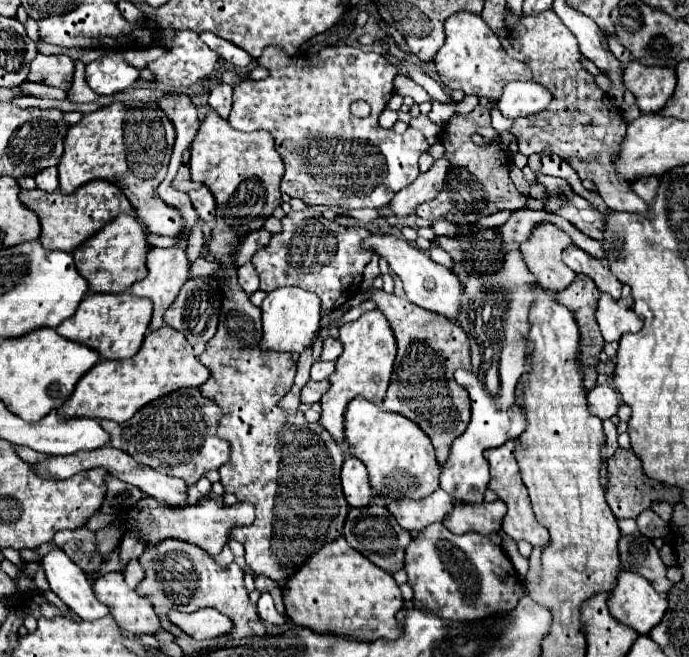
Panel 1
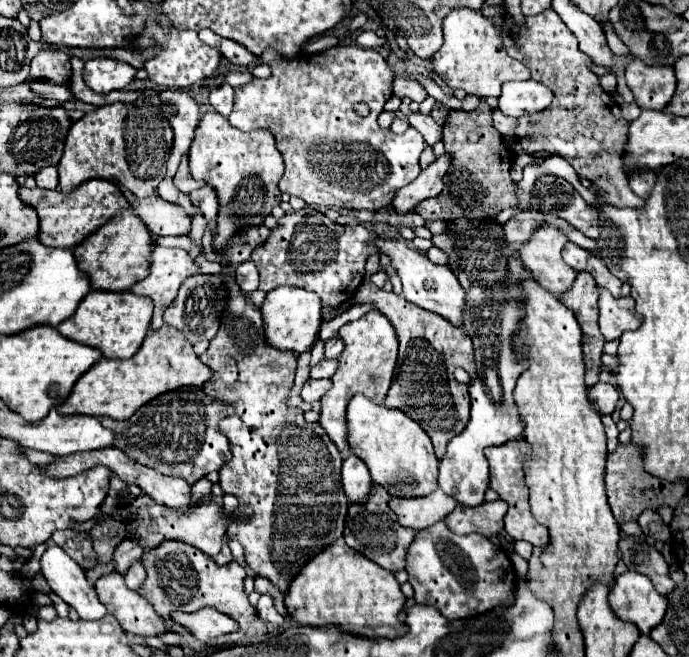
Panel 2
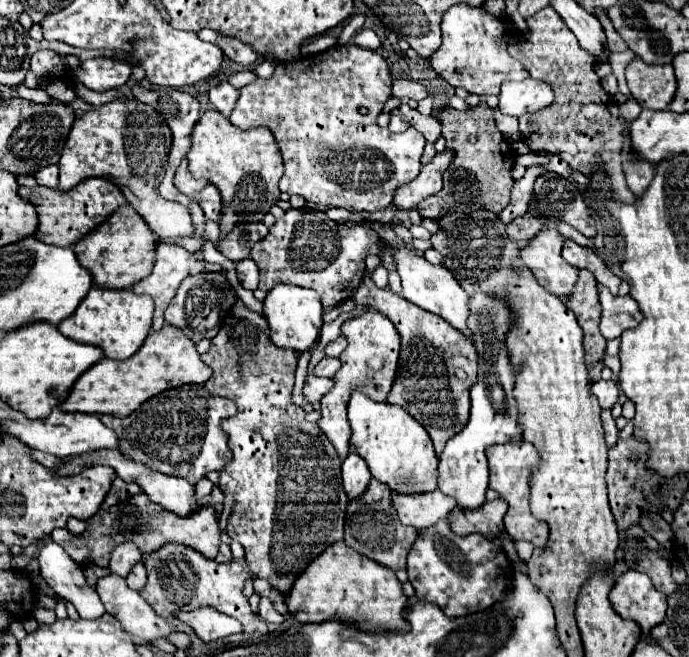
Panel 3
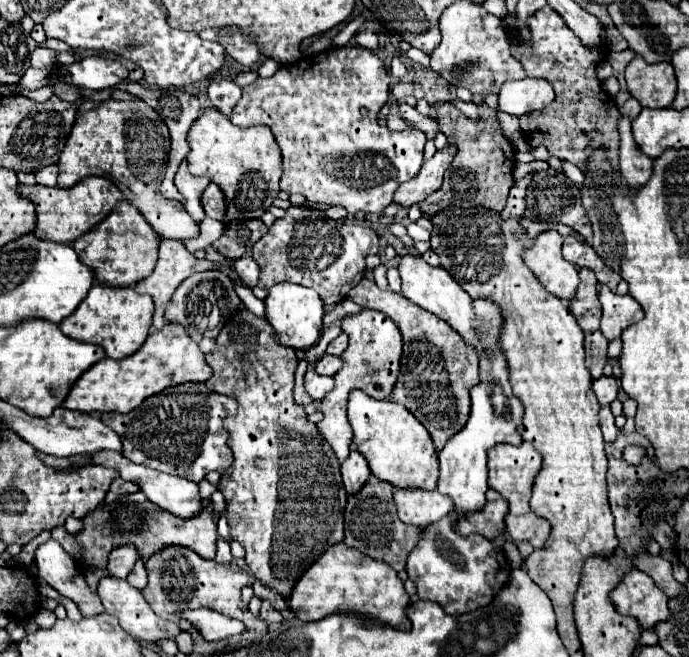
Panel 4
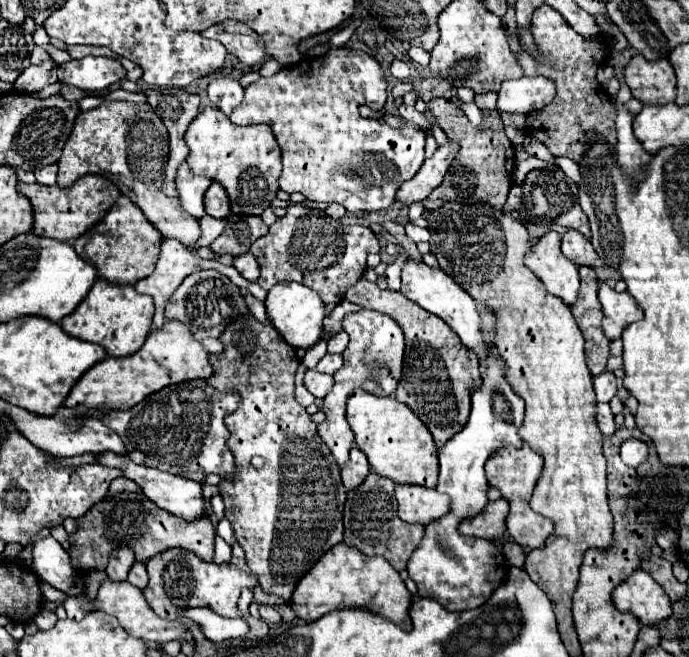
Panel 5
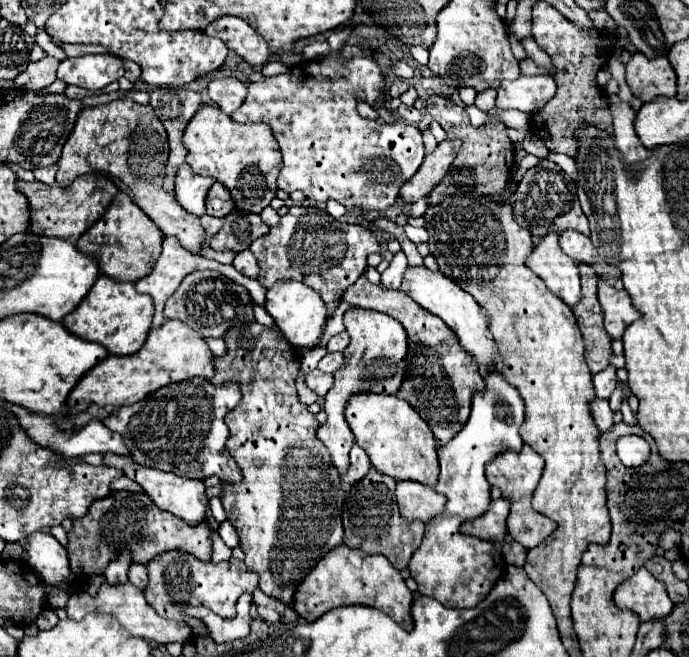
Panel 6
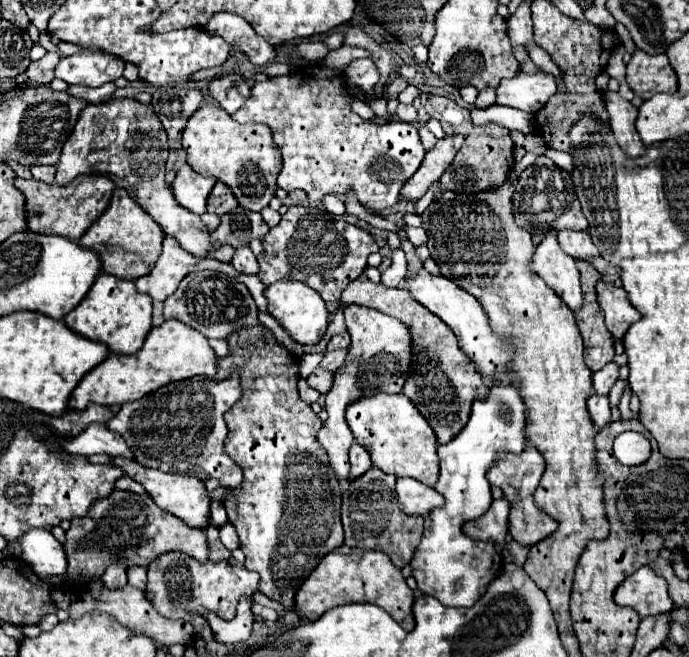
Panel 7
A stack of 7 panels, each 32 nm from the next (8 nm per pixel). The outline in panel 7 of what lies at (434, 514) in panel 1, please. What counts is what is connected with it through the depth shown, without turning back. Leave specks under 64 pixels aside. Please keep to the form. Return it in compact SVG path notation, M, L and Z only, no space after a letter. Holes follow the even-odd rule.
M398 478L396 496L400 502L400 510L408 516L428 516L432 510L442 508L444 504L442 494L412 478Z

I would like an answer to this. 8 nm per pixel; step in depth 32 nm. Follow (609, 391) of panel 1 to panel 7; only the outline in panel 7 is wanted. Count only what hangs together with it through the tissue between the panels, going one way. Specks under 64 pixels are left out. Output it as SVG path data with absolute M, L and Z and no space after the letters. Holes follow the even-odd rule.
M610 362L610 364L604 366L604 370L594 372L594 390L598 394L608 396L608 392L612 390L616 380L618 380L618 366L614 362Z

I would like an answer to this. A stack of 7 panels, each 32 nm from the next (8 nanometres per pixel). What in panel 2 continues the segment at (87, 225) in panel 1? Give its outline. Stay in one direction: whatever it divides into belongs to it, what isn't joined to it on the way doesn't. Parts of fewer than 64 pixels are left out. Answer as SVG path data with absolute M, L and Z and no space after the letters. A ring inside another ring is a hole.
M88 180L70 194L44 188L20 188L20 200L38 212L40 218L38 240L50 248L68 248L68 250L80 244L100 226L104 226L120 210L130 208L120 188L108 180Z

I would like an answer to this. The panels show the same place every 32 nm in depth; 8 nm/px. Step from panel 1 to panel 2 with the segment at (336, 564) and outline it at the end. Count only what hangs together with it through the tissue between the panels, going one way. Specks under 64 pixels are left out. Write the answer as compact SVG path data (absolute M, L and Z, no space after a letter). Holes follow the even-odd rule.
M344 538L336 540L336 544L328 544L316 560L308 562L308 568L292 580L284 602L288 614L302 626L336 626L342 632L362 638L396 638L406 632L406 626L398 620L406 598L394 574L348 548Z

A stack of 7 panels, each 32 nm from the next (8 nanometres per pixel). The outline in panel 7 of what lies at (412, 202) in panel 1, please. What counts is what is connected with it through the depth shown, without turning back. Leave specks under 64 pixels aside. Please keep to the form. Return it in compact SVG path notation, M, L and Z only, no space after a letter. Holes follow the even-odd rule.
M446 136L438 140L438 144L430 152L426 152L422 166L416 170L412 180L404 184L400 192L402 200L420 200L428 192L428 188L440 180L442 172L452 164L462 144L464 144L462 136Z

